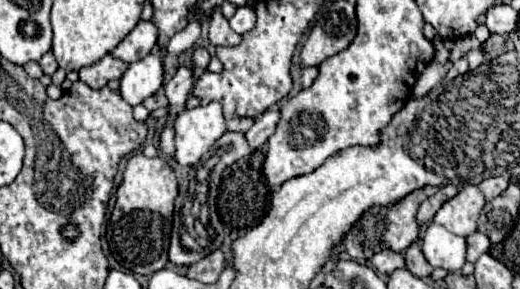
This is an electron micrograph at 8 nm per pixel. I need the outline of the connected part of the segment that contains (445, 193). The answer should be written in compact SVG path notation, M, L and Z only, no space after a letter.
M446 185L446 187L442 187L440 191L436 191L432 197L428 197L428 199L420 205L420 209L418 209L418 215L416 215L416 217L418 217L418 223L424 225L424 223L432 221L432 217L436 215L436 211L438 211L448 199L452 199L458 191L460 191L460 187Z

